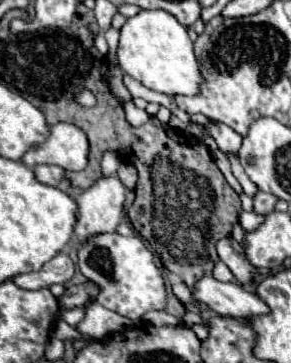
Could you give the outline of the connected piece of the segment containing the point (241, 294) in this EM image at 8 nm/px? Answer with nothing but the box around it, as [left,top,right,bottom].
[190,276,268,318]

